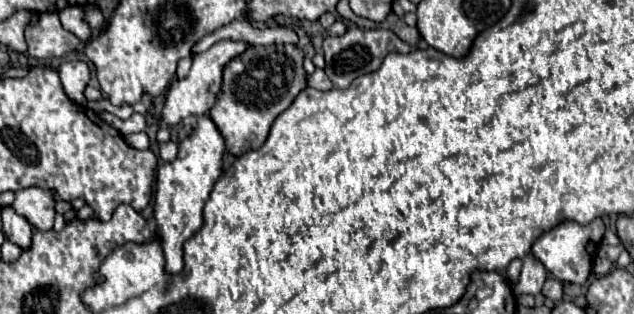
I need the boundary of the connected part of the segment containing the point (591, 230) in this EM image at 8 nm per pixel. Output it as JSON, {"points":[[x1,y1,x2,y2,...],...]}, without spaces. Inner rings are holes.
{"points":[[596,219,586,227,578,225,574,221,566,221,566,223,560,223,558,227,550,229,542,237,538,237,536,243,532,245,532,255,546,267,548,273,552,273,554,279,582,285,592,273,590,269,592,269,592,257,594,257,594,249,596,249,596,239,602,239,602,235,604,235,602,219]]}

